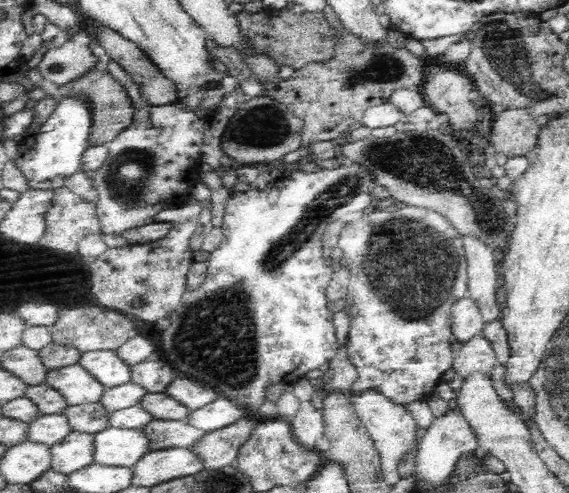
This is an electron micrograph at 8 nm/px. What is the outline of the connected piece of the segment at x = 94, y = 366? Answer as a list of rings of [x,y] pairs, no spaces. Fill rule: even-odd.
[[[94,350],[82,353],[79,364],[106,387],[111,388],[131,382],[132,367],[119,357],[117,350]]]

